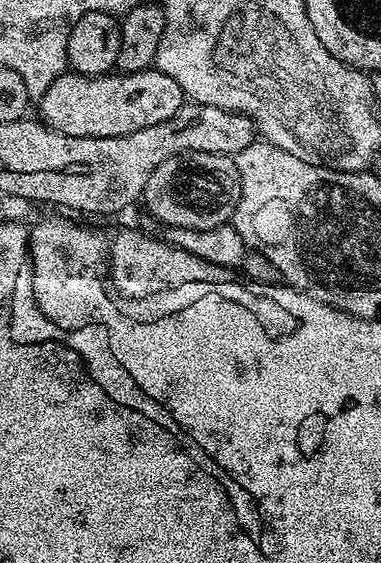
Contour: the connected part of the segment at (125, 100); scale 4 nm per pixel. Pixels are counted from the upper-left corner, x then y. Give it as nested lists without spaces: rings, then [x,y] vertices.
[[[149,69],[146,71],[125,71],[106,75],[77,75],[65,73],[48,86],[46,93],[38,101],[39,118],[51,131],[66,133],[70,137],[122,137],[126,133],[134,133],[138,129],[146,129],[146,125],[158,125],[158,121],[166,121],[178,113],[186,100],[178,84],[166,77],[166,73]]]

